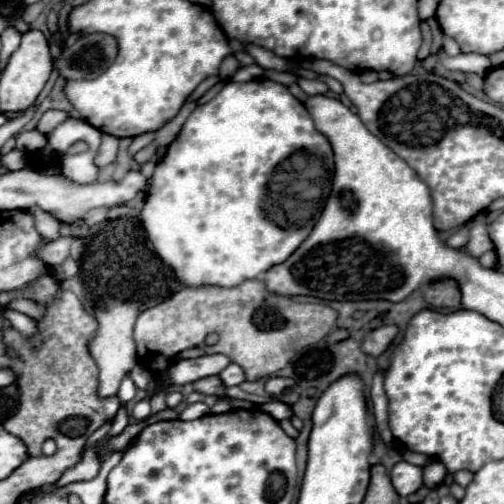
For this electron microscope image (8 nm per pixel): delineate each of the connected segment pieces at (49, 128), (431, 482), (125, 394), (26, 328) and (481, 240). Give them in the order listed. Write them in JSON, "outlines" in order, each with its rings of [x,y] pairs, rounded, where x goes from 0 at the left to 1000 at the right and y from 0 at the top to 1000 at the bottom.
{"outlines":[[[[93,218],[93,222],[81,230],[73,258],[85,262],[85,266],[101,266],[101,262],[105,262],[125,238],[133,238],[133,234],[137,234],[137,226],[125,222],[125,218]]],[[[859,913],[839,929],[839,960],[847,968],[867,968],[879,956],[883,940],[887,940],[887,929],[875,917]]],[[[252,746],[244,758],[240,758],[240,766],[236,766],[236,778],[232,778],[232,790],[244,798],[244,802],[252,802],[252,798],[260,798],[264,794],[264,786],[268,786],[268,762],[264,762],[264,754]]],[[[10,615],[10,631],[18,631],[26,651],[34,651],[50,671],[65,671],[73,663],[73,639],[65,631],[30,615]]],[[[962,421],[950,425],[950,429],[942,433],[938,452],[931,456],[931,476],[927,476],[927,484],[923,484],[923,500],[935,504],[938,512],[950,512],[954,504],[978,496],[978,480],[970,476],[970,464],[966,464],[966,440],[962,440],[966,433],[962,433],[962,429],[966,429]]]]}

